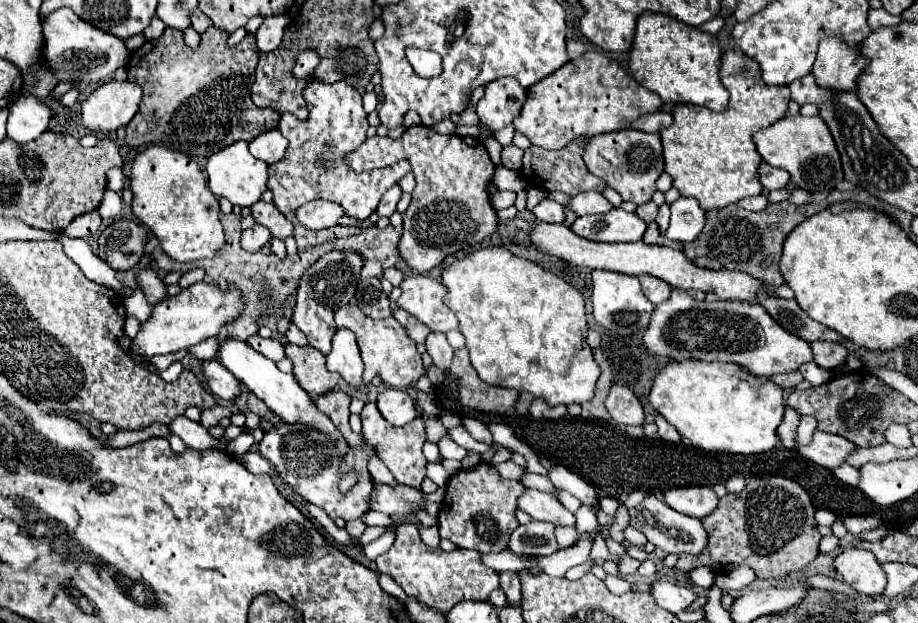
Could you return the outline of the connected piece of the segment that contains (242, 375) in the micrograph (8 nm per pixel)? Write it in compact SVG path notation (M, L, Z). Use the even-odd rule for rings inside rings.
M219 339L219 347L217 347L217 359L221 365L225 365L239 381L243 381L259 399L263 399L269 409L273 413L277 413L285 423L301 423L307 427L315 427L317 431L329 433L333 439L337 439L337 447L339 453L343 455L347 451L347 443L343 439L343 435L337 431L337 427L331 423L331 419L321 413L315 403L309 399L309 395L303 391L303 387L297 383L297 379L293 375L287 375L283 371L277 369L277 365L273 361L269 361L265 355L253 351L251 345L245 345L245 341L241 339Z

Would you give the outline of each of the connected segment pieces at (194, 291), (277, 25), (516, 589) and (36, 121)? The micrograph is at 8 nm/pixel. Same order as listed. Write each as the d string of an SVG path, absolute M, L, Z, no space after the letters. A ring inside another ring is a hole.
M205 281L195 283L189 289L181 289L177 295L167 295L153 307L149 319L139 325L139 331L131 341L131 351L145 357L153 357L175 353L209 337L217 337L221 327L233 321L241 307L243 301L237 289L219 289Z
M279 15L279 17L267 17L263 21L263 25L257 29L255 37L257 37L257 49L261 53L271 53L279 47L281 37L283 37L283 29L289 25L289 17L287 15Z
M501 573L499 577L501 577L501 589L507 595L507 601L519 603L521 601L521 583L519 583L517 573Z
M21 95L9 107L7 119L7 137L17 143L27 143L37 139L43 131L47 131L53 113L49 105L33 95Z

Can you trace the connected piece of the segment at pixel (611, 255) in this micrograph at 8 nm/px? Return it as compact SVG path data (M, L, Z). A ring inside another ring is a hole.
M537 221L531 225L529 231L531 243L547 253L547 255L555 255L575 267L589 267L589 269L607 269L607 271L617 271L617 273L625 273L625 275L653 275L657 279L663 279L665 283L669 283L671 287L679 287L679 289L701 289L705 293L715 291L719 295L719 299L741 299L741 301L755 301L755 295L761 291L767 291L765 283L753 279L747 273L739 273L739 271L727 271L727 269L703 269L697 267L693 261L689 261L685 257L685 253L671 249L671 247L663 247L663 245L645 245L643 241L635 241L635 243L595 243L595 241L587 241L583 237L577 237L569 227L565 225L557 225L557 223L543 223Z

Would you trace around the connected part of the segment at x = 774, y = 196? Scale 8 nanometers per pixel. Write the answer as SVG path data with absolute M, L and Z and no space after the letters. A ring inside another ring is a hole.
M787 183L783 189L775 189L775 191L771 191L771 193L769 193L769 201L771 201L771 203L787 201L787 199L789 199L789 195L791 195L791 189L793 189L793 187L797 187L797 185Z

